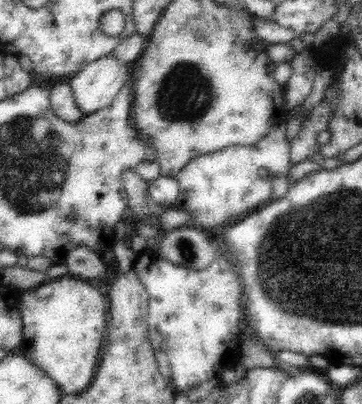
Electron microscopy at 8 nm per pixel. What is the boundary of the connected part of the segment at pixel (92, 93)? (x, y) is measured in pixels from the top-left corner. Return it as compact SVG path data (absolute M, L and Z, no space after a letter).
M113 54L85 65L69 79L79 110L91 115L109 106L131 79L132 68Z

